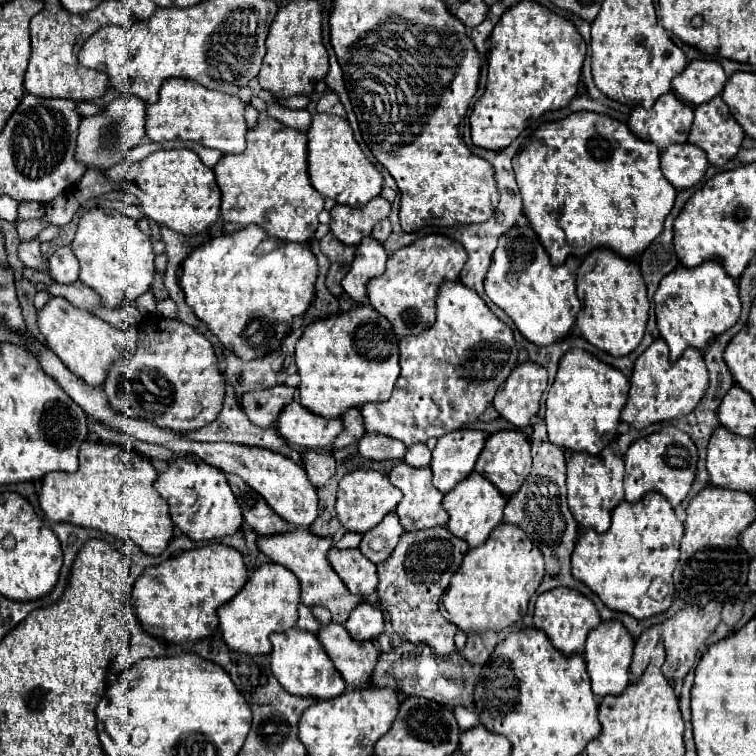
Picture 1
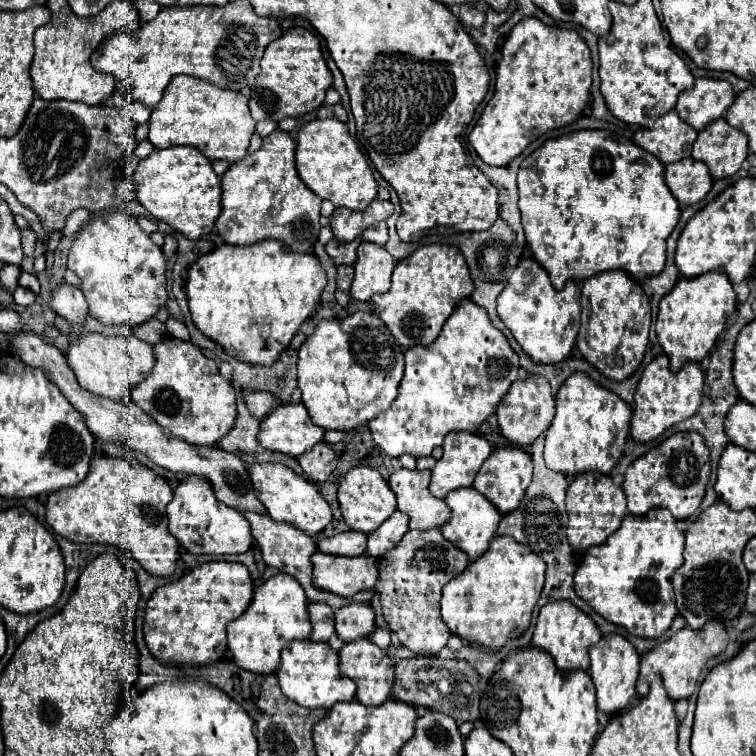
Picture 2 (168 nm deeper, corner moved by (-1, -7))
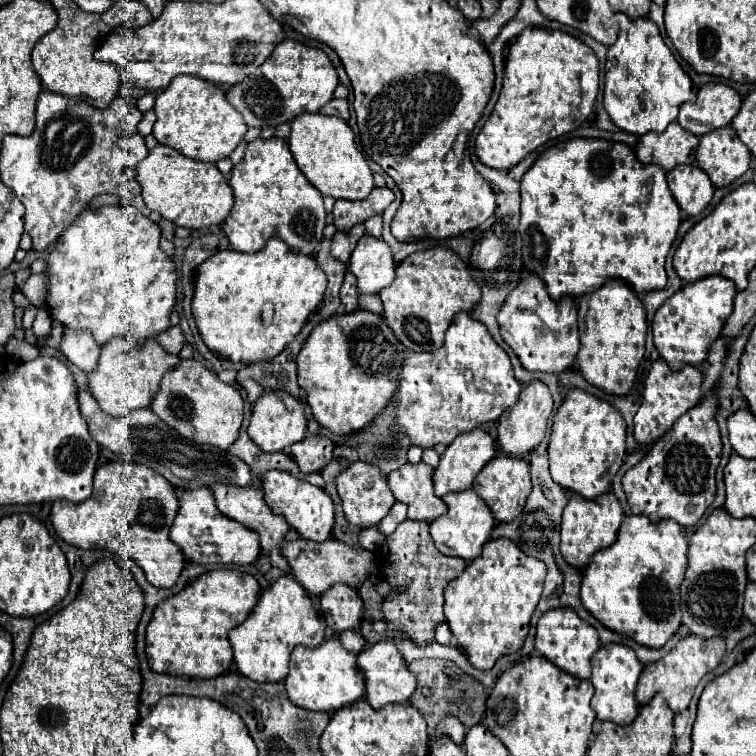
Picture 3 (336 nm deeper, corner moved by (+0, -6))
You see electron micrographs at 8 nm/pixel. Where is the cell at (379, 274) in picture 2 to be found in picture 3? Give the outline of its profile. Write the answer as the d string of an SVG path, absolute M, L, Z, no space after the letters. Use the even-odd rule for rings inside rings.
M363 235L351 255L349 271L357 277L359 293L379 293L395 281L395 259L391 255L391 247L381 239Z

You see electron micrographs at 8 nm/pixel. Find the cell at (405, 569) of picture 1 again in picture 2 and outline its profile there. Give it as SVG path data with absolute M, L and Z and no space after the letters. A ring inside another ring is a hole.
M408 530L396 548L378 558L376 592L380 594L384 620L408 650L438 654L446 646L450 630L440 616L442 588L466 566L468 556L444 540L440 530Z

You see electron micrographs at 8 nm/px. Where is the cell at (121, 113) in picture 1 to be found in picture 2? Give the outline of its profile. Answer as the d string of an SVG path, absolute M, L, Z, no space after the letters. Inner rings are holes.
M130 102L130 104L124 108L124 114L130 116L136 124L144 124L144 122L148 122L148 118L150 118L150 114L152 114L152 108L146 106L146 104L142 104L142 102Z

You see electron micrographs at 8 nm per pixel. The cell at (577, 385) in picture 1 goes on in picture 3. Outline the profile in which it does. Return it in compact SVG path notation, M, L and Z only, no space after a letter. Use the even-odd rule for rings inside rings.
M569 391L553 417L549 439L549 469L555 483L571 489L585 499L611 489L611 481L625 457L625 421L607 401L595 399L585 391Z

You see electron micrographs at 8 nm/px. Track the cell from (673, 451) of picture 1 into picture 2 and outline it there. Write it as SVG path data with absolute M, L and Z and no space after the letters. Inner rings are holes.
M698 432L672 434L660 446L652 448L628 466L622 482L628 512L644 516L650 508L668 508L676 520L690 518L706 494L710 470L710 450Z

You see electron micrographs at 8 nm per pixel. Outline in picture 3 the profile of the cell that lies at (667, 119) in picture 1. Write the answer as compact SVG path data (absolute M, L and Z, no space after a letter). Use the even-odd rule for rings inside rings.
M673 121L663 133L641 135L635 147L635 155L643 163L655 163L669 171L675 165L695 163L697 145L699 137L679 127L677 121Z

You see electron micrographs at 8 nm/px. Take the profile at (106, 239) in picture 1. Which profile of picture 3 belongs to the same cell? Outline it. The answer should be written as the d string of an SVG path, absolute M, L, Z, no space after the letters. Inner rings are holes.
M105 205L97 211L85 209L73 223L71 227L59 237L55 249L49 253L47 257L47 273L49 273L49 297L47 297L47 305L49 305L49 313L59 319L65 327L71 329L89 329L97 341L97 345L103 345L105 341L109 341L111 337L123 337L127 339L127 343L131 347L137 347L141 341L155 337L157 333L165 331L171 323L169 323L169 313L175 305L175 281L177 281L177 271L175 271L175 263L171 261L171 257L167 257L161 249L159 249L159 239L161 239L161 229L157 223L153 223L149 217L145 217L139 209L135 209L133 205Z

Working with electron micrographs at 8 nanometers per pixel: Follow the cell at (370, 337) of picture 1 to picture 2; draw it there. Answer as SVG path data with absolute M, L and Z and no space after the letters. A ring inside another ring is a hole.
M356 312L342 320L322 320L298 350L298 388L302 390L302 404L308 408L312 422L324 430L348 432L368 424L380 412L388 410L398 396L402 374L404 354L396 346L384 322L374 312Z

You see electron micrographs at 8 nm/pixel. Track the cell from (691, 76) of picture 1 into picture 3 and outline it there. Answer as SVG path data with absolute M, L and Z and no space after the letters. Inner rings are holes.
M707 83L699 87L695 101L683 103L677 123L701 137L713 129L729 125L739 111L739 105L741 97L733 87L725 83Z

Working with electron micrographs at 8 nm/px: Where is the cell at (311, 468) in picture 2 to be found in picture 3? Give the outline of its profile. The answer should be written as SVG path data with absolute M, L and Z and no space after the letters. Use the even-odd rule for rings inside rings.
M307 435L291 447L291 455L303 473L319 473L333 459L335 445L323 435Z

